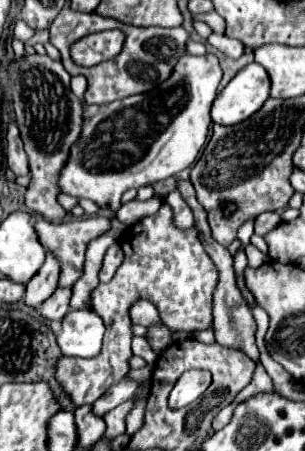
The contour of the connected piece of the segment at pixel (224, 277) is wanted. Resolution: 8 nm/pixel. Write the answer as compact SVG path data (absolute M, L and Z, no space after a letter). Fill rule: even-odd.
M178 179L176 181L176 189L180 191L182 199L190 205L192 213L194 213L194 227L198 229L200 233L200 239L204 241L204 249L208 249L208 257L212 257L212 263L216 265L216 269L220 271L220 283L216 283L216 297L214 297L214 333L216 333L216 341L224 347L232 347L232 349L240 349L244 351L248 357L252 357L254 361L258 361L258 347L256 347L256 341L254 341L254 335L256 335L256 321L252 317L252 311L248 309L244 297L240 295L238 287L236 287L236 279L234 279L234 259L230 255L230 251L216 243L210 235L210 227L208 227L208 221L206 221L206 211L202 209L202 205L196 201L196 193L194 193L194 187L190 181L182 181Z

